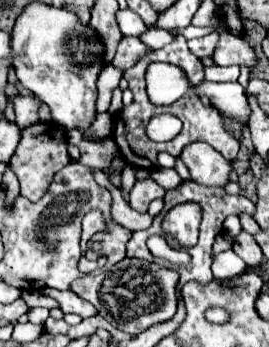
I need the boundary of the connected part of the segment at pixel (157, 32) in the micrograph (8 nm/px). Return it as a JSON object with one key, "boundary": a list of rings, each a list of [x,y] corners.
{"boundary":[[[151,26],[151,28],[141,36],[141,40],[143,40],[149,48],[163,48],[165,44],[173,42],[171,34],[169,34],[167,30],[163,30],[163,28],[157,28],[157,26]]]}

